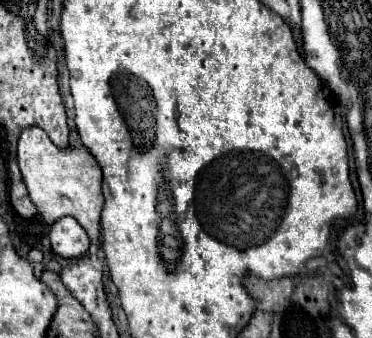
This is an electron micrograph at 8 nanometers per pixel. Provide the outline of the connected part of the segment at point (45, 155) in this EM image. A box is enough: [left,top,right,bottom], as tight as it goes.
[18,128,102,245]

